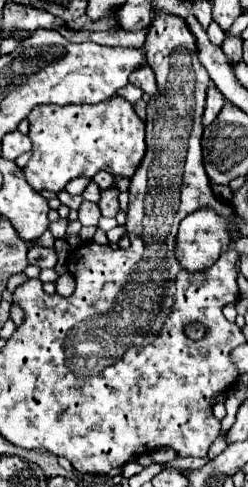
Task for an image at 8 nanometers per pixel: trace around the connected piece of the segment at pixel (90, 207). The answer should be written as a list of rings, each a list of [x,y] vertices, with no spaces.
[[[82,201],[80,209],[78,209],[78,219],[80,219],[82,225],[92,225],[92,227],[96,227],[96,225],[98,225],[98,219],[100,219],[98,205],[96,205],[96,203],[90,203],[90,201]]]

